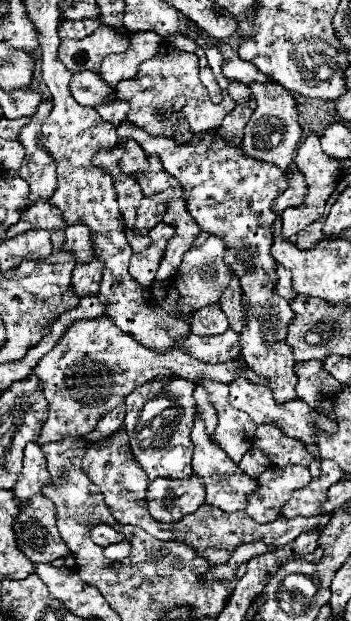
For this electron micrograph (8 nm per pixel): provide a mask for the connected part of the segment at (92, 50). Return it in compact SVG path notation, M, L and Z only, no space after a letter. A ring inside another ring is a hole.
M100 25L94 35L78 41L62 41L58 49L58 59L72 71L72 73L82 73L82 71L96 71L102 63L102 59L110 53L122 53L128 47L130 37L124 37L122 33Z

